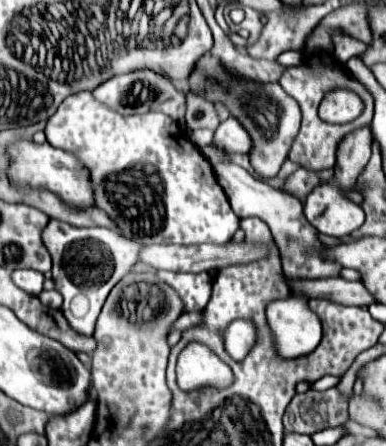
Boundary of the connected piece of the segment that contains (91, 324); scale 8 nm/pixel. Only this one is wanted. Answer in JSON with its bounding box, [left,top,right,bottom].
[45,220,141,334]

